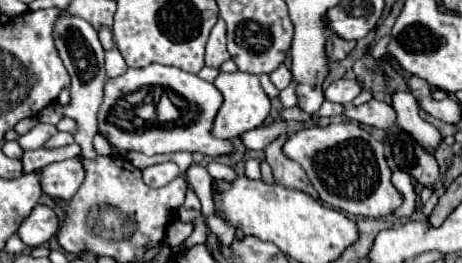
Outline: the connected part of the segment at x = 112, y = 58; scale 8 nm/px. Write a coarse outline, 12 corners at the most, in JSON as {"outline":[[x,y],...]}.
{"outline":[[106,52],[108,78],[120,76],[128,70],[120,52]]}

